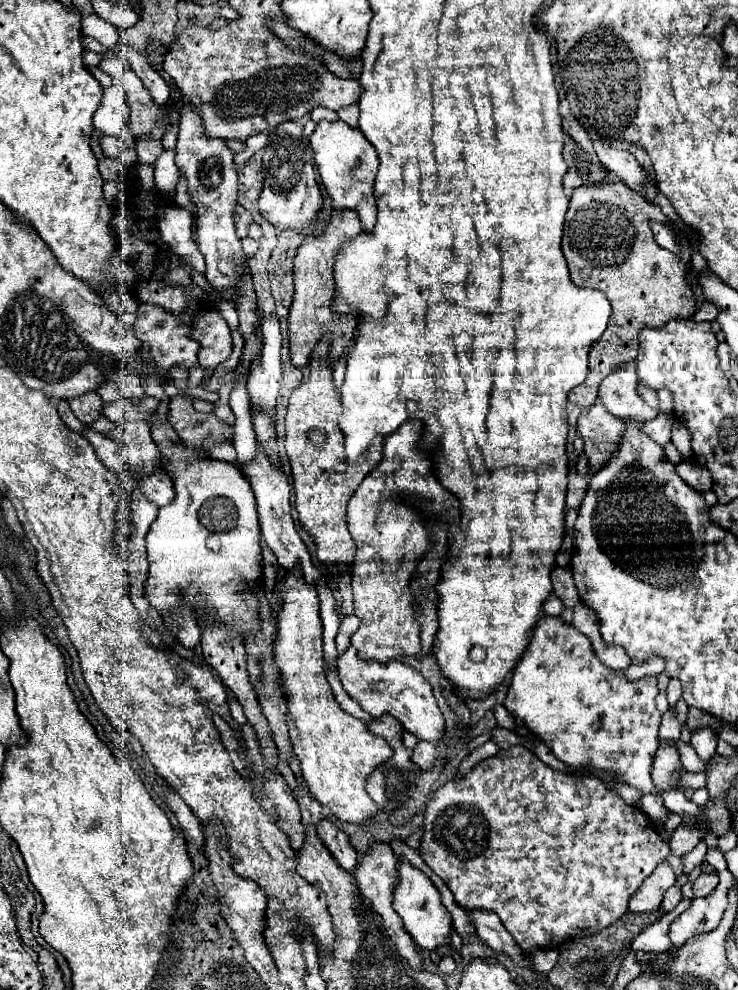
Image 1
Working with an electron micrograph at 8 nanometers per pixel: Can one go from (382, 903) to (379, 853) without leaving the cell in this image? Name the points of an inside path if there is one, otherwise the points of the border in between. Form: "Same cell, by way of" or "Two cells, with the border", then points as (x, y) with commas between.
Same cell, by way of (382, 882), (369, 872)

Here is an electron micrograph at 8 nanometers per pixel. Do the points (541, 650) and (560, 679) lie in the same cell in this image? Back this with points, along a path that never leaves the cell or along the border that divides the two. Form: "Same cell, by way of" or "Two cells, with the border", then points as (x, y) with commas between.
Same cell, by way of (531, 673), (549, 684)

